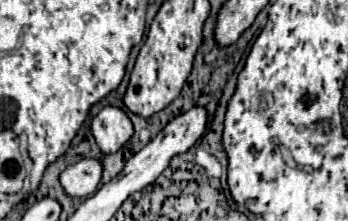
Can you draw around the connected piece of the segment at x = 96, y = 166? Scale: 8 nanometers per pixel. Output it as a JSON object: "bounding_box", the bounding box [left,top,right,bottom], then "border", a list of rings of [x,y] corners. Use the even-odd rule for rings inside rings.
{"bounding_box":[61,158,103,196],"border":[[[84,158],[61,172],[61,186],[69,196],[91,196],[101,182],[103,167],[100,160]]]}

